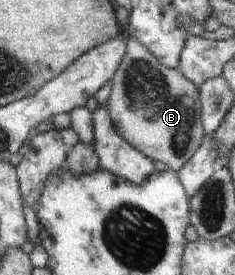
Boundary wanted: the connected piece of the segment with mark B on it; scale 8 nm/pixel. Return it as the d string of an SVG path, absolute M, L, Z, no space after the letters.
M136 38L125 44L124 57L111 81L112 92L105 108L119 136L154 163L163 162L168 166L168 170L180 171L206 138L201 126L198 88L177 69L170 69L160 64Z

